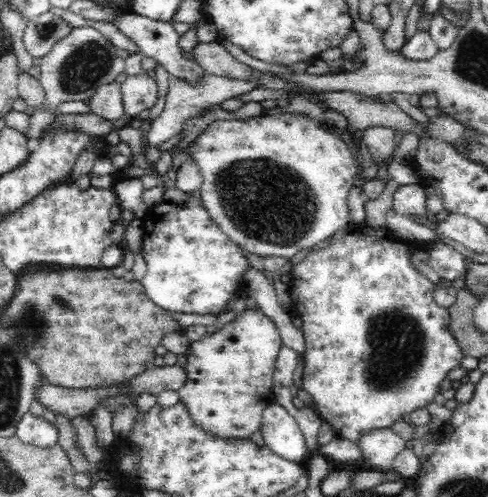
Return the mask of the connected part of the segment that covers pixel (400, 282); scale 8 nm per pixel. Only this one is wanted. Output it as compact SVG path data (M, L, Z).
M364 224L364 228L358 228L352 232L348 238L336 241L336 244L327 246L320 251L308 253L299 264L291 270L291 282L289 293L293 302L293 313L302 318L304 332L303 336L306 343L306 352L303 356L302 378L299 390L306 391L310 395L312 408L321 416L321 418L332 426L336 436L348 438L352 442L358 442L361 433L365 430L388 428L400 420L404 414L410 414L416 409L425 407L428 402L432 402L436 393L439 392L438 384L446 378L446 372L456 368L462 360L462 351L460 343L456 336L449 330L450 315L446 307L439 306L434 301L434 285L426 277L418 273L408 260L408 254L386 254L386 252L410 252L412 248L400 248L400 237L392 238L392 232L386 230L374 230Z

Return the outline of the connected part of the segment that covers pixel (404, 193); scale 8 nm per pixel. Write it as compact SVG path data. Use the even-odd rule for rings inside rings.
M398 185L393 193L391 208L396 213L414 221L426 218L428 198L420 185Z

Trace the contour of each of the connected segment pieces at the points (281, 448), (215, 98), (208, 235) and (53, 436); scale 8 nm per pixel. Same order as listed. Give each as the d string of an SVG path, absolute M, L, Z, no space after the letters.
M272 402L264 408L259 430L272 453L292 462L306 460L307 446L297 420L280 404Z
M208 76L204 78L202 86L189 86L186 82L169 78L170 88L166 96L166 105L162 110L162 114L154 118L150 130L145 138L145 150L148 148L159 148L167 140L173 136L177 136L183 131L184 124L195 119L204 110L209 109L215 104L224 103L226 100L234 99L239 95L245 94L255 89L255 84L250 82L243 82L242 80L231 80L230 78L217 78L216 76Z
M200 189L190 193L184 204L163 202L151 207L148 215L140 219L144 228L140 254L146 261L146 274L141 283L148 298L156 306L170 313L219 315L234 296L243 293L243 276L251 264L243 253L244 250L232 242L214 222L202 201Z
M28 412L20 419L16 435L27 445L53 447L56 445L58 431L44 418L35 418Z

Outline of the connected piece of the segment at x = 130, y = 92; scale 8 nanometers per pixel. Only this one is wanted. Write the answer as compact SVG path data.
M147 74L128 76L121 84L121 96L125 115L129 120L138 117L138 112L152 108L156 100L156 82Z

